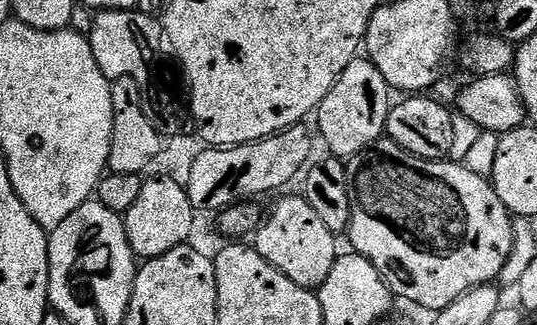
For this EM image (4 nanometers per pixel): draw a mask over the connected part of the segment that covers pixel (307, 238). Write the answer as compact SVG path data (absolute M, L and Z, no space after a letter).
M302 195L287 196L275 204L271 213L266 213L265 219L253 233L253 247L265 262L269 262L285 278L297 282L297 286L317 290L329 278L329 270L333 270L333 262L340 255L341 248L335 245L337 234L325 226L325 221L319 217L317 210L309 206Z

